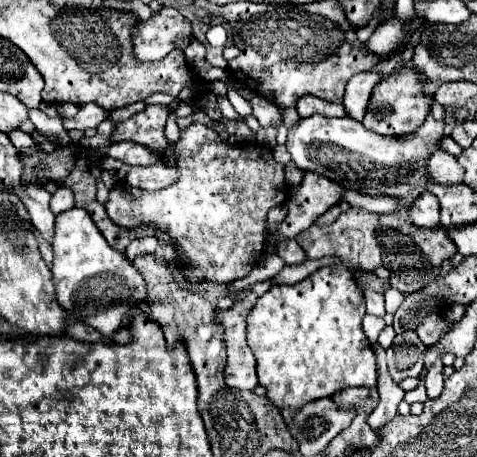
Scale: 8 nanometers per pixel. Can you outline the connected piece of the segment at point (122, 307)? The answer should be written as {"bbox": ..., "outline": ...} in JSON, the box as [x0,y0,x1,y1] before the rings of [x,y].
{"bbox":[52,208,146,336],"outline":[[[72,208],[56,216],[52,250],[52,274],[60,306],[66,308],[74,320],[90,324],[100,334],[114,336],[128,318],[130,308],[136,308],[146,300],[146,280],[142,280],[138,268],[132,268],[134,264],[130,264],[122,252],[106,244],[106,238],[98,232],[86,210]]]}

